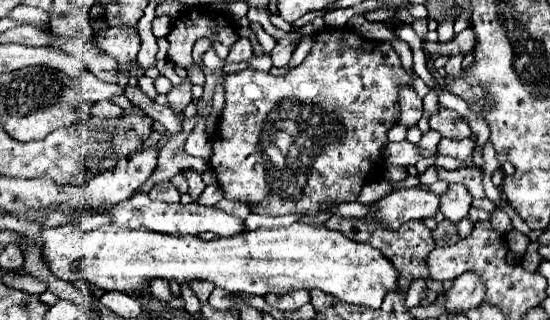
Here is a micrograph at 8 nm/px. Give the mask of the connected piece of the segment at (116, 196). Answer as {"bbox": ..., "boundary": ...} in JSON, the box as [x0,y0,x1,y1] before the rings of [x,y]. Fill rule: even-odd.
{"bbox":[83,146,159,212],"boundary":[[[153,146],[121,158],[111,172],[95,176],[87,186],[83,186],[89,208],[87,212],[93,212],[103,202],[127,200],[127,196],[133,196],[153,176],[157,156],[159,148]]]}

